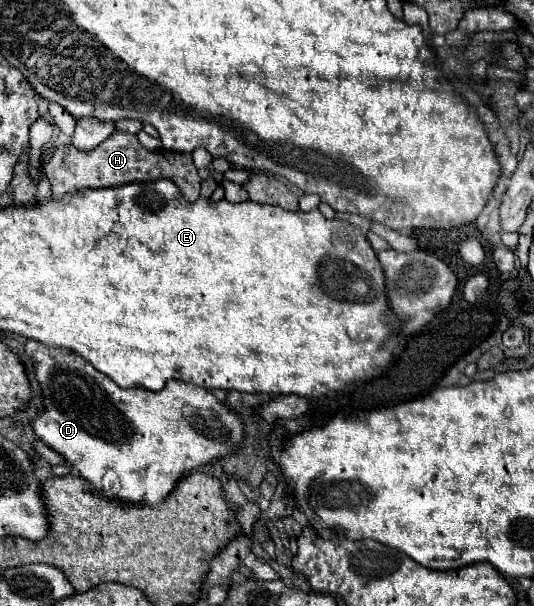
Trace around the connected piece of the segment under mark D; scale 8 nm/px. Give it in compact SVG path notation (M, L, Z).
M29 340L25 344L25 354L33 362L43 398L43 410L31 420L31 430L107 498L133 504L157 504L175 488L181 474L237 450L243 442L243 426L237 414L225 408L205 388L181 380L169 380L159 392L119 388L107 376L93 370L87 360L65 348L45 348Z

